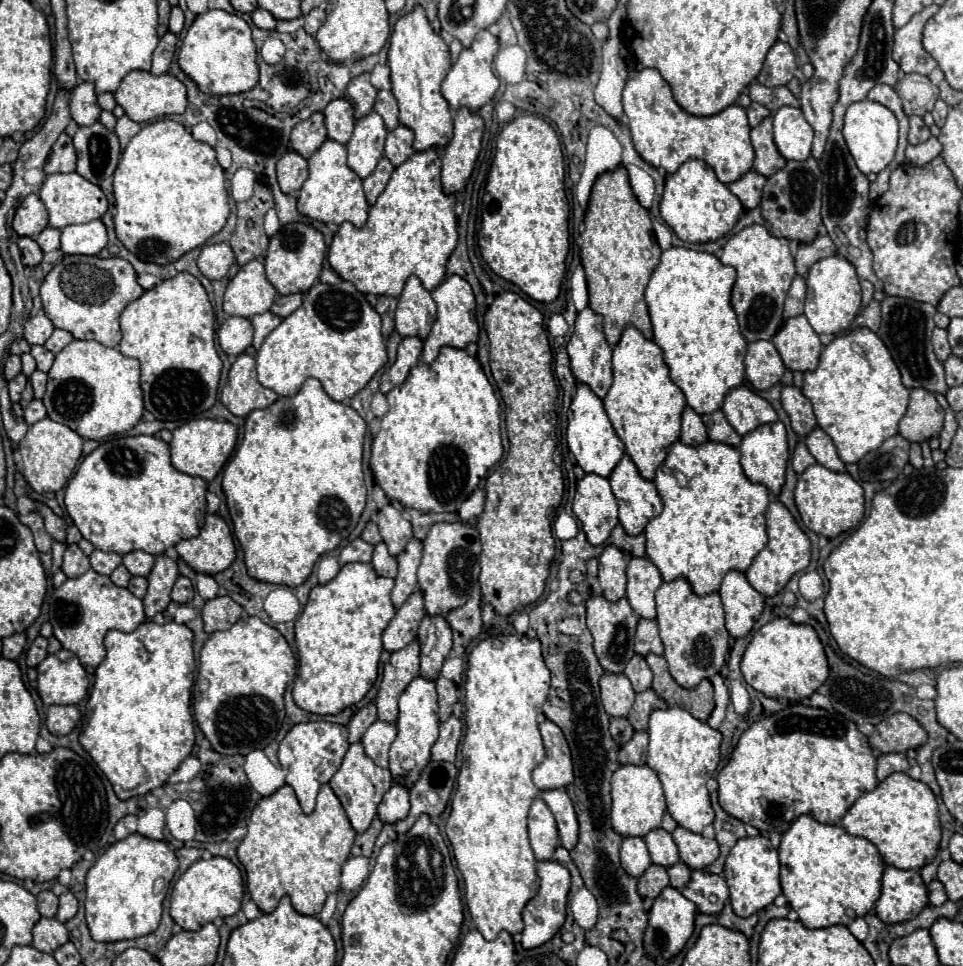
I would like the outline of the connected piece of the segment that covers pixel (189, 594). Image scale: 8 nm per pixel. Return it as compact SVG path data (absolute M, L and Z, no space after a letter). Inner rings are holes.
M178 577L178 581L174 583L174 589L172 589L172 601L176 603L192 603L192 597L194 597L194 587L190 583L188 577Z

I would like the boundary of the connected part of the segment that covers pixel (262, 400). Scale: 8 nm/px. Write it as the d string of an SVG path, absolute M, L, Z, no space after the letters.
M248 353L238 355L222 389L222 403L226 409L238 417L246 417L254 409L270 407L276 399L278 395L272 389L266 389L258 383L254 357Z

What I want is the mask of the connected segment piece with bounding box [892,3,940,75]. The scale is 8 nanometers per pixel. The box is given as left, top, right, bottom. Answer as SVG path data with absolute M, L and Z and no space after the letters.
M932 3L924 11L916 13L904 27L896 29L892 57L896 59L896 63L904 73L930 75L930 71L938 65L936 59L922 47L922 29L938 9L940 7Z

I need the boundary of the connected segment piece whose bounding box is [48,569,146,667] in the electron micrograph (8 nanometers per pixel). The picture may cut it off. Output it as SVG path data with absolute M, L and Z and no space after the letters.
M94 569L86 571L76 579L66 579L58 589L54 589L48 605L54 637L62 643L64 649L76 653L84 667L98 667L104 661L106 631L118 629L130 633L146 619L142 599L134 597L124 587L116 587L110 577L100 575Z

